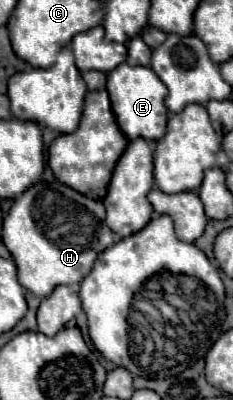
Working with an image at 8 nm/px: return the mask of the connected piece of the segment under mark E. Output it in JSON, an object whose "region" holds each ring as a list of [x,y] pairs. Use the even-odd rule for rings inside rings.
{"region":[[[120,64],[114,68],[114,72],[108,74],[108,94],[110,94],[110,104],[112,112],[116,114],[118,126],[122,132],[126,132],[128,140],[144,138],[144,140],[160,140],[166,134],[166,120],[168,120],[168,110],[164,106],[166,98],[166,86],[162,80],[154,74],[152,68],[144,66],[130,66],[130,64]]]}

